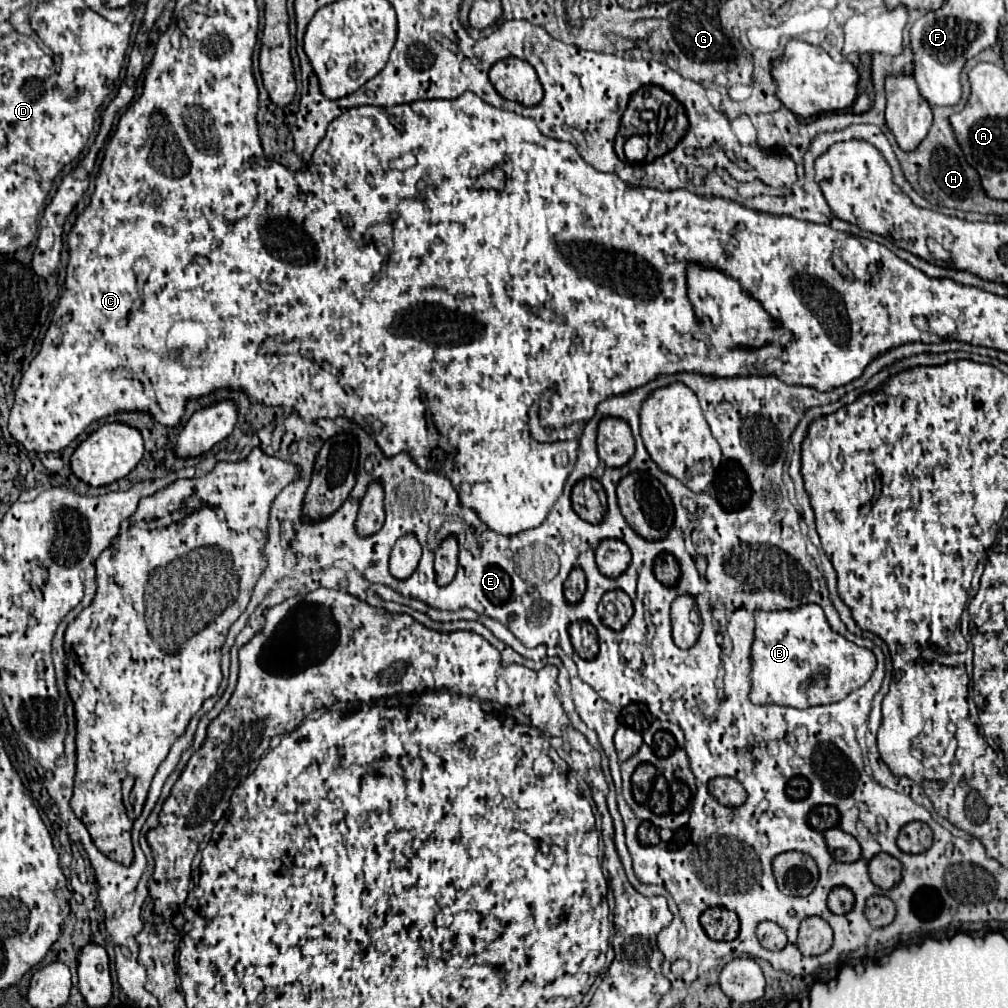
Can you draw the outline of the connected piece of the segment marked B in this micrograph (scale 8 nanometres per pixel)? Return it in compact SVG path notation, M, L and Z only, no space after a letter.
M815 603L801 605L799 609L779 609L779 611L755 611L755 641L751 645L751 693L749 699L755 705L787 705L787 707L815 707L837 703L851 691L865 685L875 671L877 659L873 651L847 641L843 635L835 633L823 609Z

